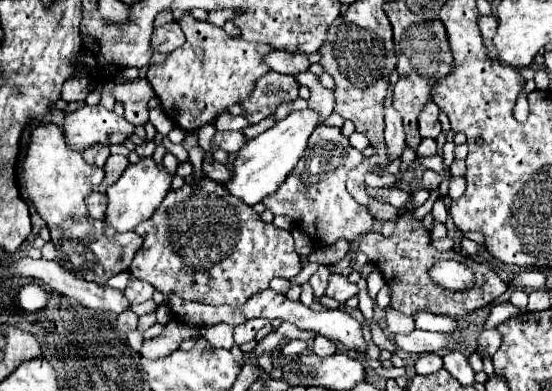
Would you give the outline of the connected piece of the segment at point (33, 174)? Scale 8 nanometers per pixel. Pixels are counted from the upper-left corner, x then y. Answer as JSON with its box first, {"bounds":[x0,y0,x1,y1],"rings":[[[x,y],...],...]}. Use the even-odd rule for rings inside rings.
{"bounds":[21,125,141,285],"rings":[[[39,125],[31,133],[29,151],[21,163],[21,181],[31,197],[37,213],[49,227],[51,241],[59,253],[59,263],[73,275],[85,281],[105,285],[105,281],[121,271],[127,271],[133,255],[141,247],[137,233],[119,233],[103,219],[91,219],[85,199],[99,187],[105,171],[97,165],[89,165],[83,155],[65,143],[63,131],[57,125]]]}

